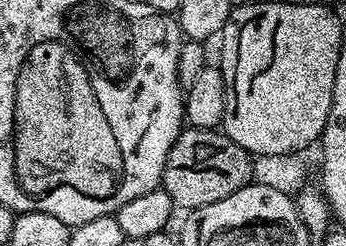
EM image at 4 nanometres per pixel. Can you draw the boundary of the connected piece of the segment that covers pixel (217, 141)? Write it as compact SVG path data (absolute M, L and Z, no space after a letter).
M185 127L167 155L161 185L178 210L192 211L207 207L207 203L219 203L219 199L227 199L250 184L254 180L253 164L250 153L223 131Z

